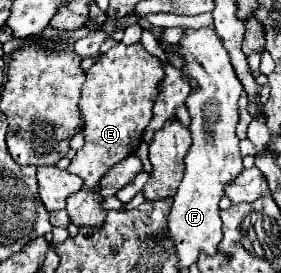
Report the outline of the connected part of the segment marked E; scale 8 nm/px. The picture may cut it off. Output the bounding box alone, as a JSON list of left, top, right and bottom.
[67,43,165,229]

